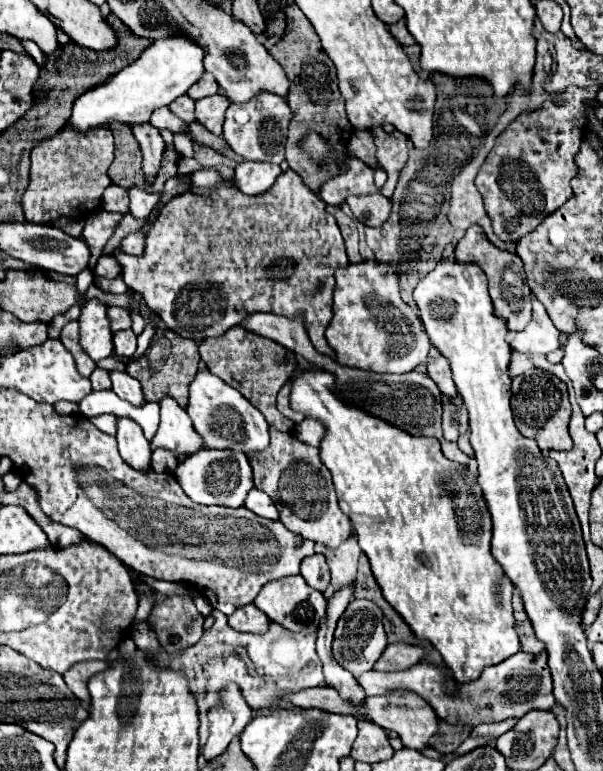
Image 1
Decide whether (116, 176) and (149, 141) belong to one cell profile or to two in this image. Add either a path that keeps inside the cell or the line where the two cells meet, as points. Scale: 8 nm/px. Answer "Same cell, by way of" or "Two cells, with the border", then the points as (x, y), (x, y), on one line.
Two cells, with the border (131, 127), (134, 138), (136, 138), (136, 140), (138, 141), (143, 156), (141, 165), (146, 186)

